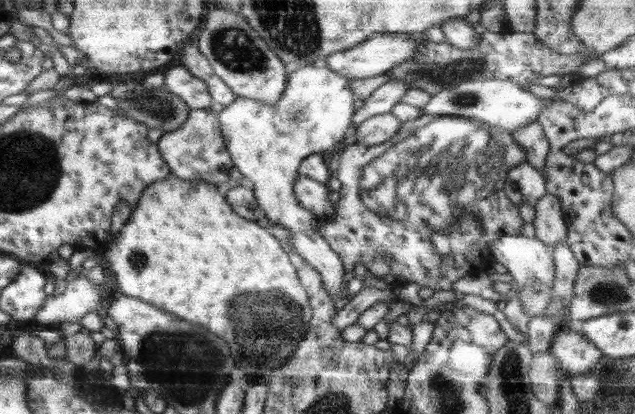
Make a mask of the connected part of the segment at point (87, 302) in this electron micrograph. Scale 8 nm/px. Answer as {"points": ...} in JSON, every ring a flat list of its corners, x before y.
{"points":[[84,275,75,281,68,282,68,287,61,295,48,296,40,310,36,313,34,321,46,327,55,327,64,322,79,322,85,314,92,309,99,309,103,322,107,319,102,311,102,293,106,291,101,287,91,285]]}

